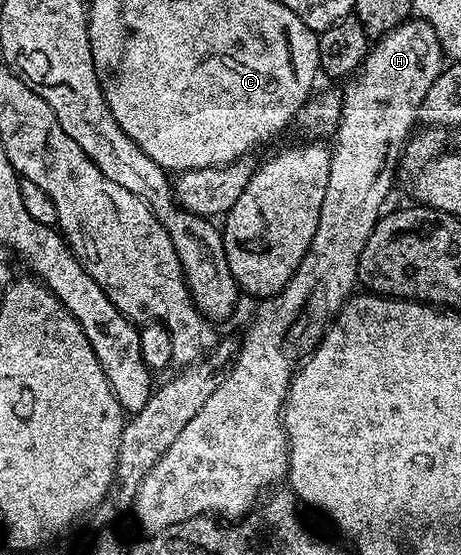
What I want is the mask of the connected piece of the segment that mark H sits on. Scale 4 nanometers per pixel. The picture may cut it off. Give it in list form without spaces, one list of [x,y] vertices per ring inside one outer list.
[[[411,18],[399,24],[376,44],[379,45],[376,48],[374,45],[363,59],[363,67],[354,73],[350,81],[352,84],[341,94],[339,126],[333,133],[335,144],[331,148],[325,202],[321,202],[321,214],[317,230],[313,234],[313,242],[305,258],[301,258],[287,287],[260,303],[263,305],[255,312],[255,321],[243,340],[243,349],[240,352],[238,349],[237,359],[230,365],[226,373],[228,376],[224,375],[217,390],[213,390],[213,398],[209,398],[209,402],[205,402],[205,406],[197,410],[193,422],[189,422],[189,426],[185,426],[185,430],[177,434],[173,446],[169,446],[157,466],[153,466],[149,474],[145,474],[145,482],[141,482],[133,505],[133,517],[144,528],[144,533],[154,534],[169,526],[177,526],[189,518],[208,514],[234,522],[248,515],[260,503],[264,493],[274,489],[278,485],[275,483],[279,479],[282,481],[287,475],[289,449],[287,431],[283,429],[282,410],[287,403],[287,392],[291,388],[293,367],[291,368],[290,358],[283,353],[283,343],[286,342],[291,327],[298,322],[303,308],[323,308],[327,318],[331,318],[356,291],[361,250],[365,250],[365,242],[369,242],[369,234],[373,234],[375,223],[384,211],[383,203],[391,192],[391,180],[393,184],[396,179],[399,158],[416,127],[421,102],[425,102],[425,94],[429,94],[429,88],[445,67],[445,53],[441,42],[433,26],[421,19]]]

